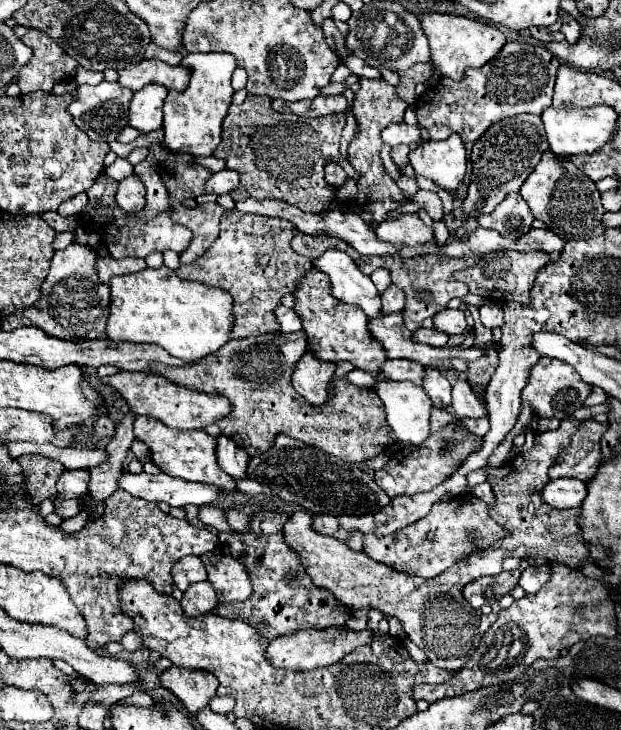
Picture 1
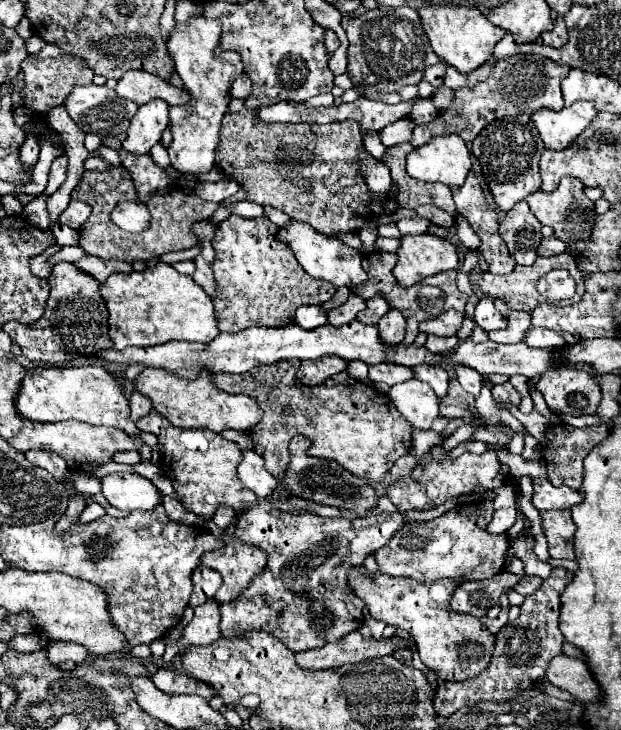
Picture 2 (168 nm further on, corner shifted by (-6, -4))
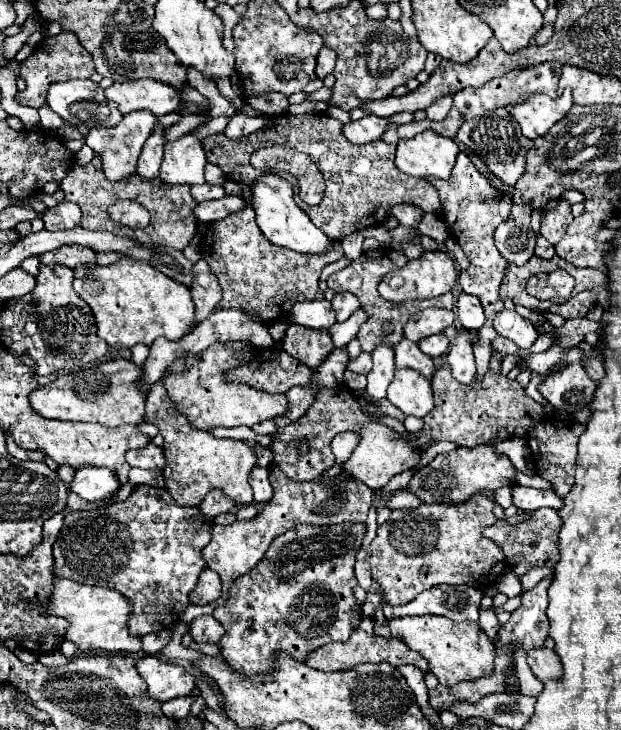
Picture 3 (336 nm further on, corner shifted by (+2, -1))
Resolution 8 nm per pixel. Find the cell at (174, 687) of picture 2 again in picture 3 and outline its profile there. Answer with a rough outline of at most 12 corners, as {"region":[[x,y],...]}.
{"region":[[142,657],[136,669],[160,703],[190,695],[188,669]]}

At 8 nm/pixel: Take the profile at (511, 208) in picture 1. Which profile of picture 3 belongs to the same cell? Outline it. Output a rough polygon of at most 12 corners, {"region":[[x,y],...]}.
{"region":[[512,205],[496,229],[496,247],[508,263],[534,255],[536,233],[528,205]]}

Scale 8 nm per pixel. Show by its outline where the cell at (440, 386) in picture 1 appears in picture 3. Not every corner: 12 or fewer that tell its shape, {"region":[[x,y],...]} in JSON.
{"region":[[402,339],[394,347],[396,369],[420,371],[428,381],[434,361],[414,341]]}

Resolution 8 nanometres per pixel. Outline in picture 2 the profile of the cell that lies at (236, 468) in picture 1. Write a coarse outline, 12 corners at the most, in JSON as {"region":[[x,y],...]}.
{"region":[[244,452],[238,476],[260,498],[270,496],[278,480],[264,458]]}

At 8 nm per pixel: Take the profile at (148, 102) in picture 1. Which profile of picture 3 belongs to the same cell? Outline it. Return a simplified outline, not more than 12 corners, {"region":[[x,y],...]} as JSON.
{"region":[[146,109],[116,127],[94,127],[86,145],[100,155],[106,177],[136,171],[140,149],[156,127]]}

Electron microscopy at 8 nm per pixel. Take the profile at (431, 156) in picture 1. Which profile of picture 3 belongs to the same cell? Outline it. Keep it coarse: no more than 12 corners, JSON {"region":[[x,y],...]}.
{"region":[[434,131],[402,139],[396,167],[448,179],[458,143]]}

